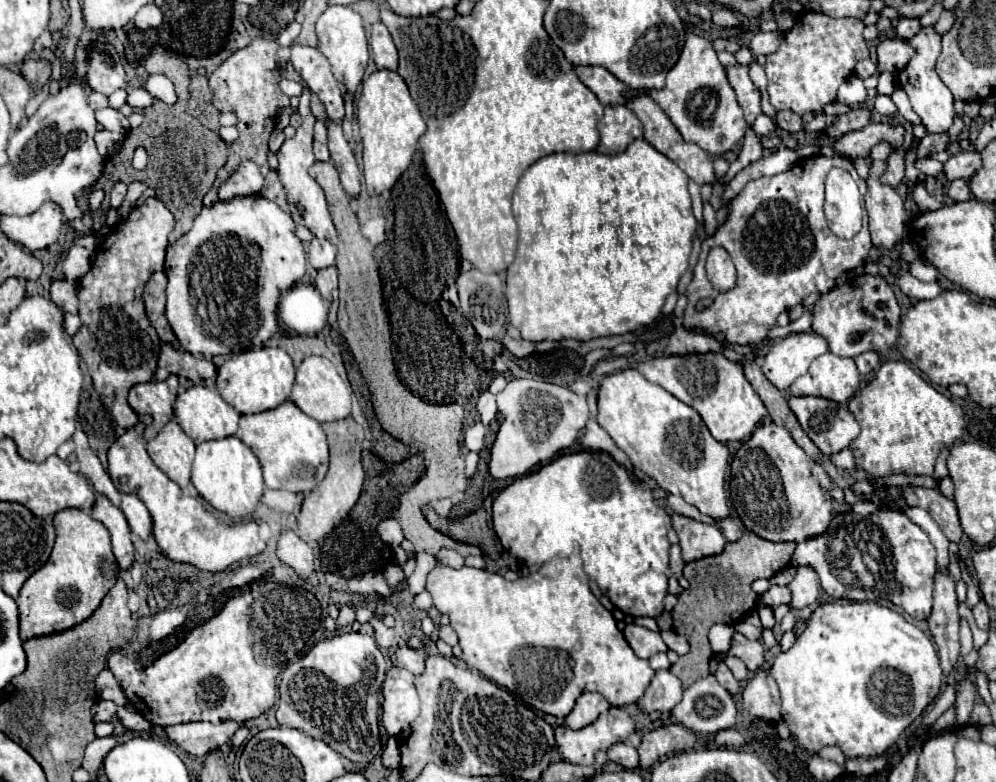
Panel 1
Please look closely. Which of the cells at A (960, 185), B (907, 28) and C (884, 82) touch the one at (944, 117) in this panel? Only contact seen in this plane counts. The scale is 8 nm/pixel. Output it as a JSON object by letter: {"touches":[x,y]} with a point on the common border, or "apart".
{"A":"apart","B":{"touches":[915,34]},"C":{"touches":[895,81]}}

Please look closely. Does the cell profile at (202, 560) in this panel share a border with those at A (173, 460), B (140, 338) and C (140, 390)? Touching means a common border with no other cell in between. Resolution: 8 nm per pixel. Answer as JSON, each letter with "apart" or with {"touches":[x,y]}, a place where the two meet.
{"A":{"touches":[160,468]},"B":{"touches":[134,425]},"C":{"touches":[148,425]}}

